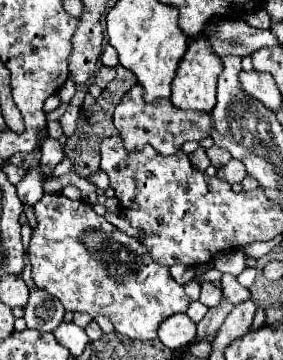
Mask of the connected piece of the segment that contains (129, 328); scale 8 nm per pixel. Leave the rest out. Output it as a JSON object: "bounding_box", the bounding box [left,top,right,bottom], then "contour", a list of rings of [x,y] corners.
{"bounding_box":[30,194,190,340],"contour":[[[44,194],[44,198],[34,206],[38,226],[30,242],[30,262],[32,262],[32,280],[38,288],[46,290],[58,298],[68,312],[84,312],[92,318],[106,316],[114,324],[114,330],[132,338],[132,340],[154,340],[156,330],[162,320],[172,314],[186,312],[190,298],[184,288],[176,284],[168,272],[168,266],[152,260],[148,250],[116,226],[106,222],[104,216],[98,216],[90,204],[82,200],[68,200],[62,194]]]}

